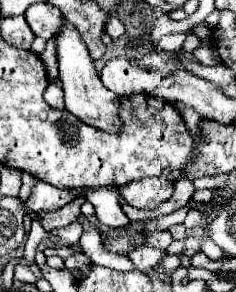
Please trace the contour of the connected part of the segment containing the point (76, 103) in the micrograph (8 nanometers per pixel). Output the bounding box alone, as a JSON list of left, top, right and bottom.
[57,20,121,132]

